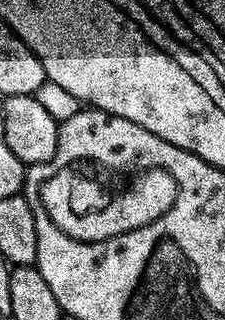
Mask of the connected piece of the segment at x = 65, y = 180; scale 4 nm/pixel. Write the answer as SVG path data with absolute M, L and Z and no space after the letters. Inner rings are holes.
M157 166L149 167L136 187L114 197L106 204L106 192L92 178L75 167L58 171L42 184L41 200L49 217L72 238L78 241L106 241L108 238L130 233L149 222L162 217L175 204L178 197L178 183L169 171Z

